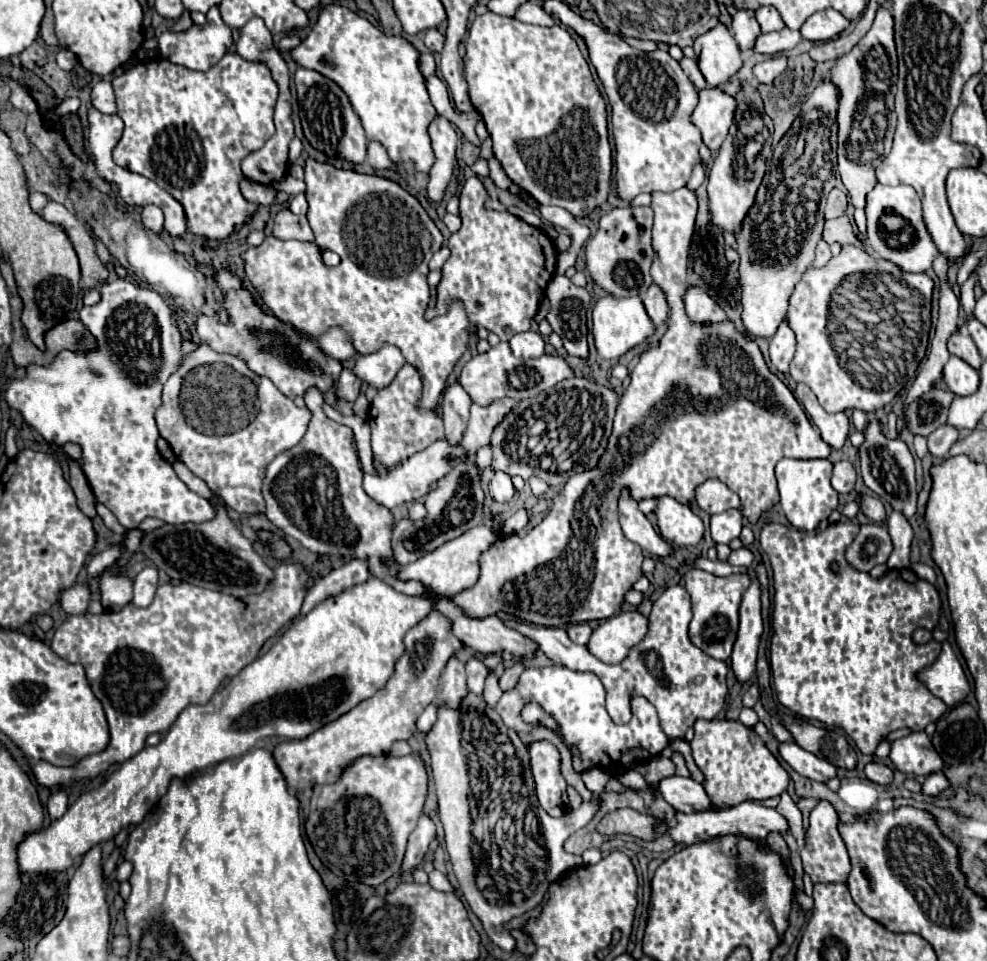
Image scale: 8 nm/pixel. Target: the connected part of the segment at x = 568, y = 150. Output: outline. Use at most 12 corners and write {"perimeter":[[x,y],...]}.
{"perimeter":[[494,12],[464,76],[494,156],[578,220],[608,200],[602,98],[566,28]]}

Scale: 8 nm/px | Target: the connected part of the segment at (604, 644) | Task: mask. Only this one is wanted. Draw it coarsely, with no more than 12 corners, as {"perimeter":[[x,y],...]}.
{"perimeter":[[640,612],[602,620],[588,650],[606,664],[620,664],[648,632]]}

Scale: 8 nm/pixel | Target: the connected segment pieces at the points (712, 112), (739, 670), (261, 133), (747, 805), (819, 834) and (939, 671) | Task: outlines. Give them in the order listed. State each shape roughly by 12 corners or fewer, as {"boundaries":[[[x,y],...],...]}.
{"boundaries":[[[722,88],[698,92],[692,122],[718,150],[738,102]],[[760,582],[740,604],[730,666],[740,682],[756,670],[762,636]],[[164,58],[112,78],[118,166],[188,232],[256,212],[240,162],[274,132],[270,68]],[[742,802],[724,812],[676,812],[668,836],[694,844],[720,834],[786,834],[774,808]],[[828,800],[810,812],[804,872],[818,882],[850,874],[838,814]],[[948,642],[918,678],[948,708],[964,702],[966,674]]]}

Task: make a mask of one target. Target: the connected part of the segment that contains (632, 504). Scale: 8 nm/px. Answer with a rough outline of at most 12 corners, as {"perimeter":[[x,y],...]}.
{"perimeter":[[628,488],[620,494],[618,514],[624,536],[654,556],[672,546],[654,532],[632,500]]}

